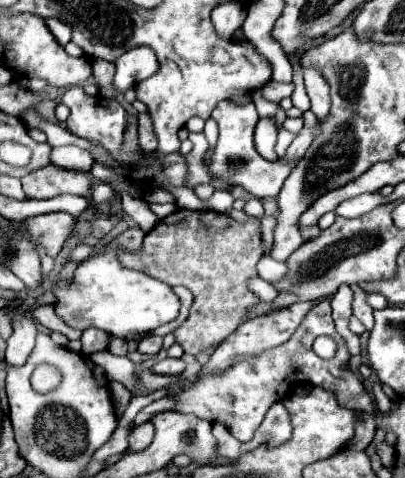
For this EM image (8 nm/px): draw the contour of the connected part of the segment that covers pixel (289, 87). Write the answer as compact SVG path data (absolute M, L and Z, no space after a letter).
M269 81L267 85L263 85L263 95L265 95L269 101L275 101L275 103L279 103L279 101L285 99L285 97L291 97L291 93L293 93L293 83L283 85L283 83Z

